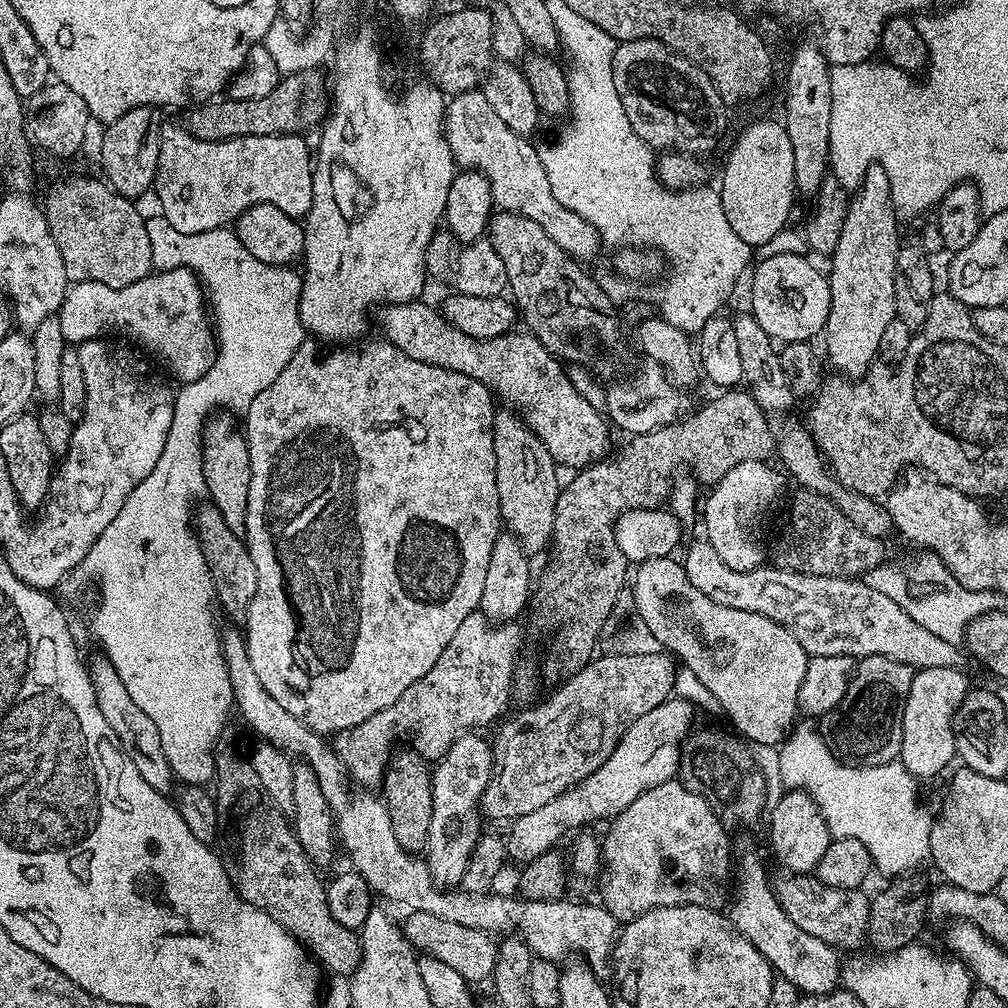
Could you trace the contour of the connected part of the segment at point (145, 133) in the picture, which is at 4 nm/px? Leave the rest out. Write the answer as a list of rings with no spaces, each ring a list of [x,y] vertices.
[[[155,108],[126,110],[122,118],[103,129],[104,137],[100,140],[100,164],[104,167],[102,176],[118,194],[137,198],[155,185],[162,127],[160,116]]]

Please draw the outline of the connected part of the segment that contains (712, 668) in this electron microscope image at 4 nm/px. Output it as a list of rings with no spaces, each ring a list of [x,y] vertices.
[[[673,557],[648,559],[637,565],[630,592],[631,588],[639,623],[650,630],[667,653],[678,656],[691,674],[714,696],[734,724],[733,729],[755,745],[779,745],[795,725],[797,694],[810,659],[801,643],[782,625],[765,615],[722,607],[708,598],[702,590],[691,585],[683,565]]]

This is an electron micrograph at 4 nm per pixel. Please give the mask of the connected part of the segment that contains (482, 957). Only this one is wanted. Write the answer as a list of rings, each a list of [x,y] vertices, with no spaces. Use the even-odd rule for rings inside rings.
[[[409,911],[407,915],[408,921],[402,924],[402,931],[417,953],[446,962],[446,966],[458,970],[458,974],[462,974],[462,978],[469,982],[487,981],[491,977],[492,973],[488,968],[493,971],[496,966],[498,944],[489,933],[481,928],[458,926],[458,922],[446,922],[442,918],[434,918],[434,914],[425,912]]]

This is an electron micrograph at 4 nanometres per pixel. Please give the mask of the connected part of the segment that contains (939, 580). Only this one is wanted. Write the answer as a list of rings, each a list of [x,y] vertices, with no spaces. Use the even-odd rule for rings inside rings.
[[[916,555],[920,556],[906,561],[905,564],[879,564],[864,573],[862,579],[866,586],[879,590],[881,594],[886,594],[886,598],[898,602],[898,606],[902,606],[902,610],[906,610],[906,614],[910,614],[910,618],[914,618],[918,626],[930,630],[930,634],[936,634],[946,642],[959,645],[963,641],[964,631],[968,629],[970,622],[974,622],[974,618],[1005,607],[1005,597],[994,591],[971,592],[961,586],[936,555]]]

